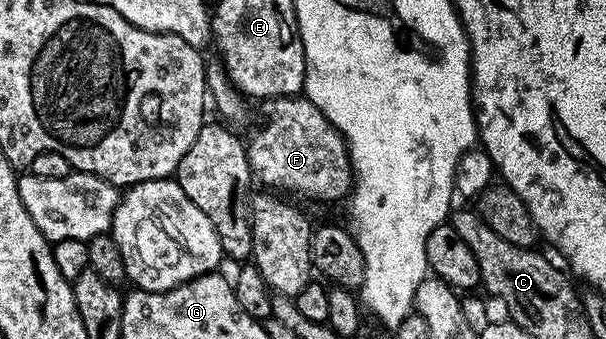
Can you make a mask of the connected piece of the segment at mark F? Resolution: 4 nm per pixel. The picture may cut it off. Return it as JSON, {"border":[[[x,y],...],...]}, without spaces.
{"border":[[[306,96],[277,97],[268,100],[266,105],[263,137],[271,141],[271,149],[248,148],[252,174],[275,191],[288,189],[319,201],[339,201],[343,196],[344,200],[353,189],[353,166],[343,134]]]}

